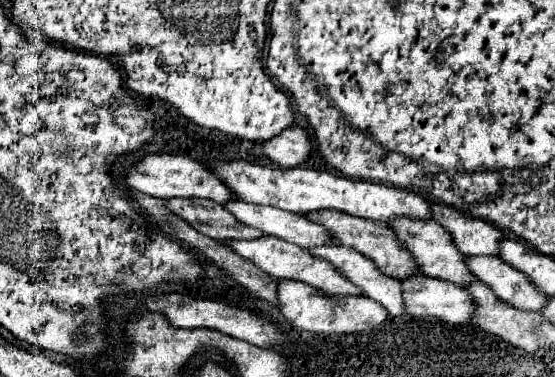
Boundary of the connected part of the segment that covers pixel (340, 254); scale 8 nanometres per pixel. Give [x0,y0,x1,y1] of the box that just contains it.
[307,244,403,316]

